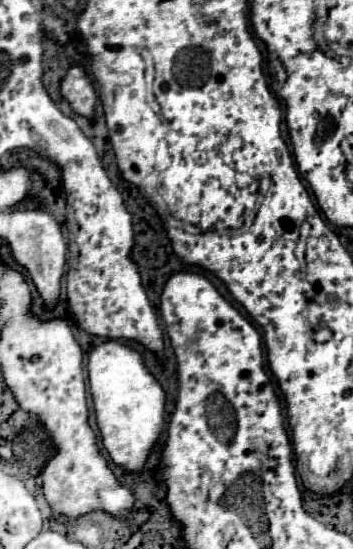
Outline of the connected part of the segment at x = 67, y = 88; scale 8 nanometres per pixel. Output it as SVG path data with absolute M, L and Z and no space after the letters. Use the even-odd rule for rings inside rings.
M73 65L67 71L67 77L61 83L61 93L69 101L71 109L83 117L93 117L93 107L95 107L95 89L85 75L85 69L81 65Z

